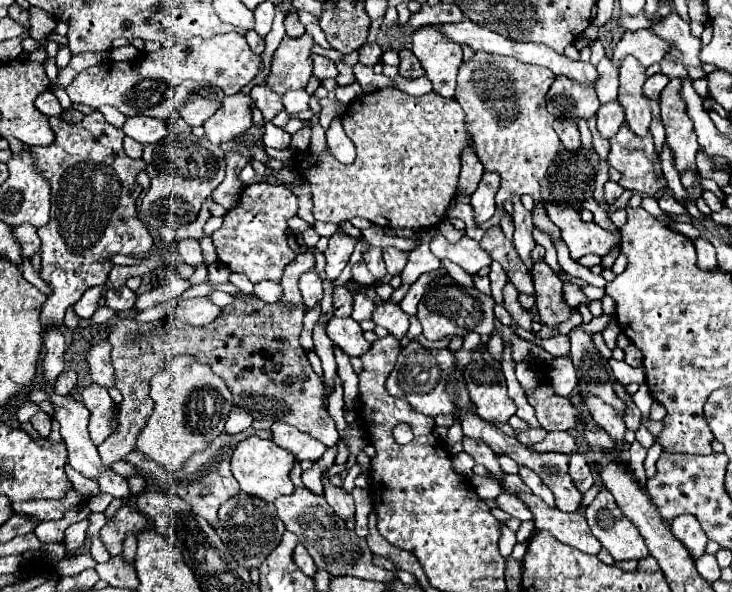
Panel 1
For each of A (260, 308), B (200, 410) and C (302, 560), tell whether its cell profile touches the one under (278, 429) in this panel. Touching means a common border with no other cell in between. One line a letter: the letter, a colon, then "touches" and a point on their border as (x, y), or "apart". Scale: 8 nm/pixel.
A: touches (302, 432)
B: apart
C: apart

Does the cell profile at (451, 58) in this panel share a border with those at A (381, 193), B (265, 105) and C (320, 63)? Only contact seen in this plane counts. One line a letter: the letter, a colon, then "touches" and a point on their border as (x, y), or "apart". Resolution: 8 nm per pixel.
A: touches (441, 95)
B: apart
C: apart

